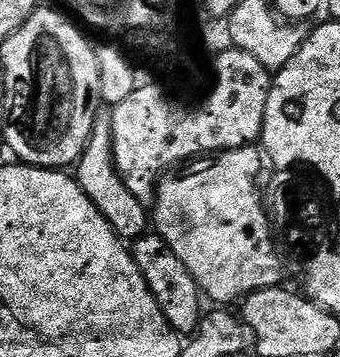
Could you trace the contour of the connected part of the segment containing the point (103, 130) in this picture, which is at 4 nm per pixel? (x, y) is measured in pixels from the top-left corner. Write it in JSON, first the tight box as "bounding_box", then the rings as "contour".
{"bounding_box":[73,115,149,239],"contour":[[[107,115],[96,116],[95,126],[91,132],[89,143],[85,147],[82,157],[79,158],[73,169],[73,176],[79,185],[89,195],[89,199],[105,215],[105,219],[113,227],[117,236],[124,239],[134,239],[142,237],[149,229],[149,209],[142,205],[125,187],[123,176],[119,174],[119,169],[113,159],[113,135],[111,134],[111,118]]]}

